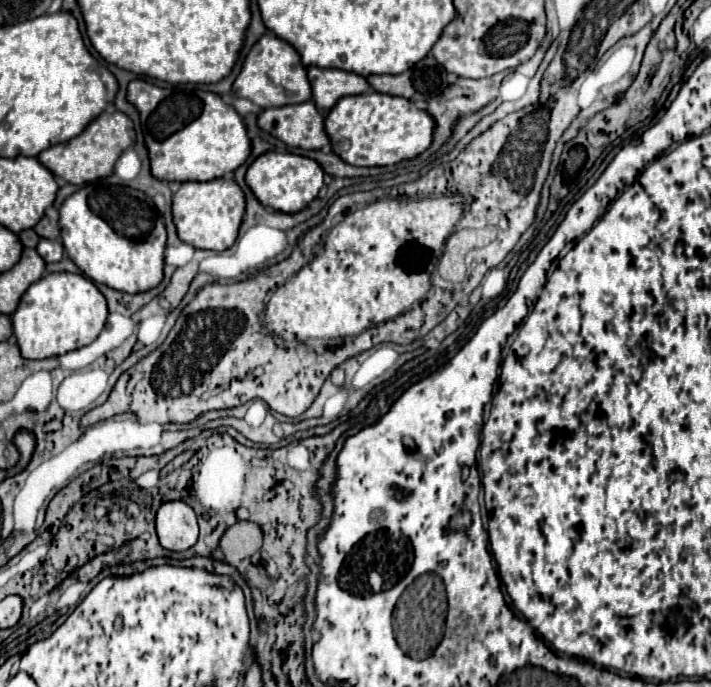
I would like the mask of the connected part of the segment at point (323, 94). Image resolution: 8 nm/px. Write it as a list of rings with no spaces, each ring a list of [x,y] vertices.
[[[310,66],[308,78],[312,84],[316,106],[322,112],[328,112],[344,96],[364,94],[370,90],[370,84],[364,76],[358,76],[346,70],[338,70],[338,68]]]

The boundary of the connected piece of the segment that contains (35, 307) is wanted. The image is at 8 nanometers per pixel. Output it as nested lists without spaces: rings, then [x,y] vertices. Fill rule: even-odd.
[[[54,272],[34,282],[22,296],[18,310],[12,314],[14,334],[24,358],[42,360],[78,350],[98,338],[108,318],[108,304],[96,284],[70,272]]]

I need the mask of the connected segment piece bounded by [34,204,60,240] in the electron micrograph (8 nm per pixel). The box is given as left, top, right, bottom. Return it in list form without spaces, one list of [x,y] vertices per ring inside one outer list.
[[[58,204],[48,208],[46,216],[38,222],[38,226],[34,228],[42,238],[60,238],[60,224],[58,224]]]

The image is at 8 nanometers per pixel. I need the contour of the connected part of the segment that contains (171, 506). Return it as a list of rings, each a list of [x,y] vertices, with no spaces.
[[[166,502],[156,514],[156,534],[162,548],[184,552],[192,548],[199,537],[199,525],[194,510],[182,502]]]

